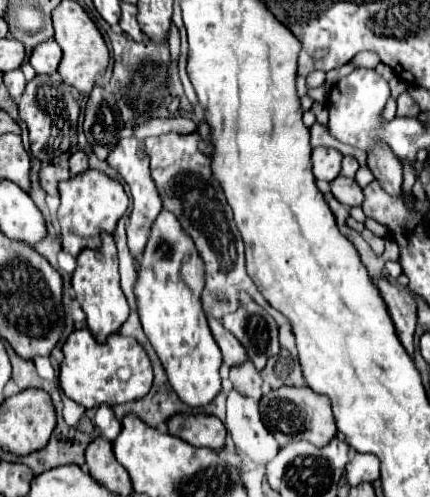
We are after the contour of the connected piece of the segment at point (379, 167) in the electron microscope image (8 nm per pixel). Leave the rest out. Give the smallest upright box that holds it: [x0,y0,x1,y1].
[368,149,402,197]

